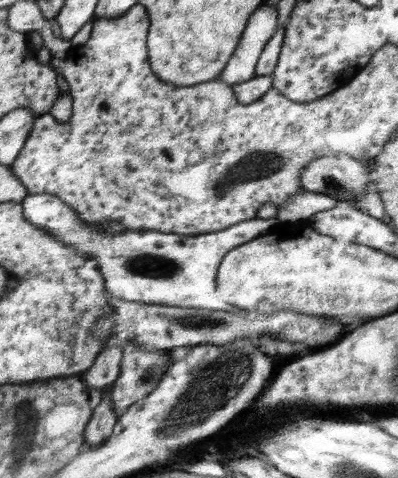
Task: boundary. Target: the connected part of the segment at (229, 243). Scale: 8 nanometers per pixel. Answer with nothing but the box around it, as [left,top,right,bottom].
[22,194,280,312]

